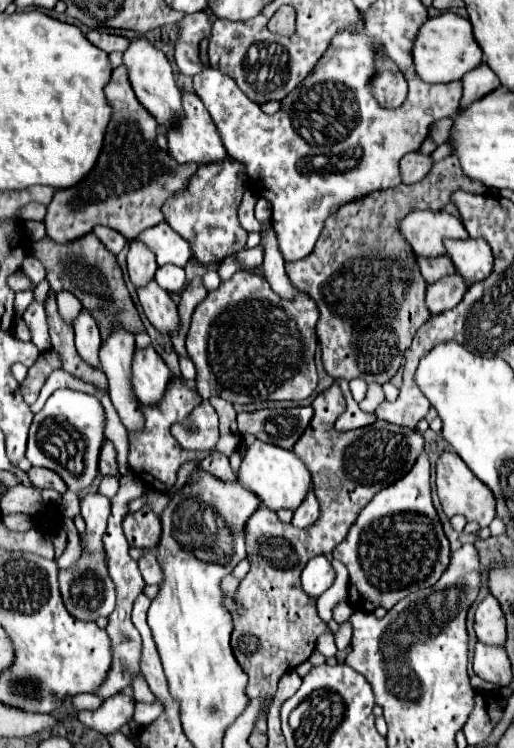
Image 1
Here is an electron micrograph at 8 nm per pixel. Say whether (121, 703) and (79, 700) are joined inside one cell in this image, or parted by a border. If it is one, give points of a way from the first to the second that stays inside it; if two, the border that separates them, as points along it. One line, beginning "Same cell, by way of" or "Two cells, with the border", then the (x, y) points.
Two cells, with the border (77, 712), (80, 712), (81, 710), (96, 711), (96, 709), (99, 709), (102, 706), (103, 700)

